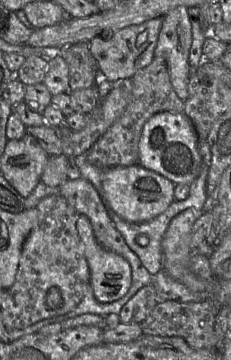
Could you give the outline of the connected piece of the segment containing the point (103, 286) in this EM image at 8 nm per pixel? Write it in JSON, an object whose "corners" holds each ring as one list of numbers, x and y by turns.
{"corners":[[78,216,76,228,85,246,95,297,102,303,121,299,132,283,130,263,123,256,98,243,90,220,86,216]]}

